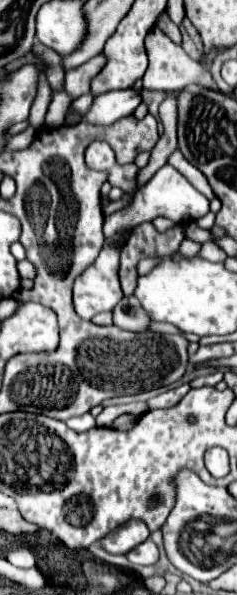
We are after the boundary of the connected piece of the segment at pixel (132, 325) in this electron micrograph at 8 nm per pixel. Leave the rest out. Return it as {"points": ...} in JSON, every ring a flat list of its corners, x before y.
{"points":[[129,295,129,297,123,297,115,309,113,309,113,321,117,327,121,329,127,329,127,331,145,331,147,325,151,323,149,315,141,309,139,301]]}

